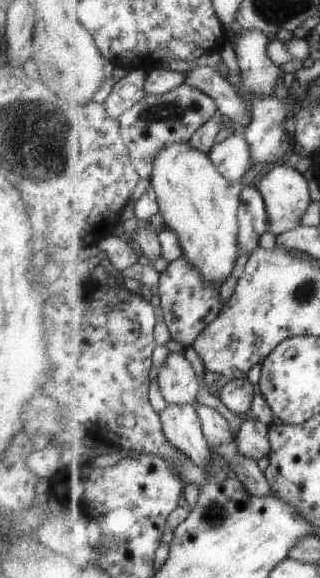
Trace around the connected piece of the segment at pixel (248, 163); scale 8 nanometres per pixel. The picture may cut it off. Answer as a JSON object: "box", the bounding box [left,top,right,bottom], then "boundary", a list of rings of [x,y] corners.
{"box":[210,130,253,183],"boundary":[[[235,130],[226,140],[217,143],[210,152],[210,157],[219,170],[234,183],[243,180],[253,168],[253,148],[245,131]]]}

